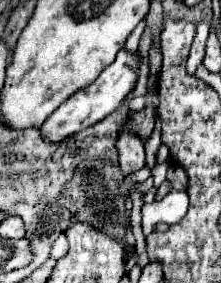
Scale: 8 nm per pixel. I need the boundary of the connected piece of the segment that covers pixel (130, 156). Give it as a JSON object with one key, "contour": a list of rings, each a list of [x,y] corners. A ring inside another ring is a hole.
{"contour":[[[126,126],[120,130],[116,148],[118,148],[118,164],[120,164],[120,170],[124,176],[130,176],[132,172],[142,170],[146,166],[144,144]]]}

